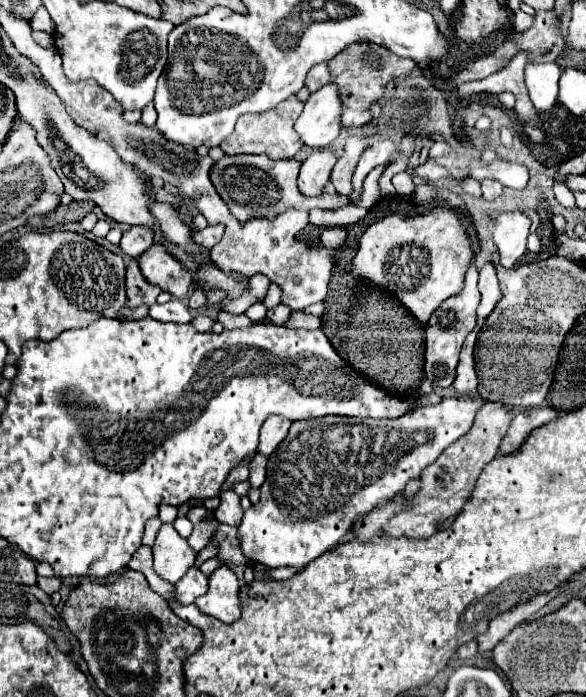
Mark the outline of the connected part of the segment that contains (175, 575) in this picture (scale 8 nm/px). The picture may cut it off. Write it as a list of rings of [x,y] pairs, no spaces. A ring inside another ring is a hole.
[[[162,523],[156,543],[152,545],[154,555],[154,571],[170,583],[180,581],[184,573],[196,563],[198,553],[182,539],[172,523]]]

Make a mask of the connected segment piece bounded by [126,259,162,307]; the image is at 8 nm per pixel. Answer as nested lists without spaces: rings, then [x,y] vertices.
[[[132,259],[128,263],[128,273],[126,273],[126,291],[128,291],[128,301],[126,307],[138,307],[138,305],[152,305],[156,303],[156,297],[160,295],[160,287],[152,285],[144,279],[144,275],[140,273],[138,263]]]

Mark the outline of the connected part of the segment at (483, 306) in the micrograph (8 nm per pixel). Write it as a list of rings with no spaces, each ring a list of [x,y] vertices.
[[[486,263],[480,269],[478,287],[480,287],[480,293],[482,293],[482,299],[480,299],[480,305],[478,305],[478,317],[488,317],[492,313],[494,305],[500,299],[500,287],[498,287],[498,277],[496,277],[494,265]]]

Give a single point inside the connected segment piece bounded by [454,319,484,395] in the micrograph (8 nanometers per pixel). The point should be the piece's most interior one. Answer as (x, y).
(466, 380)

